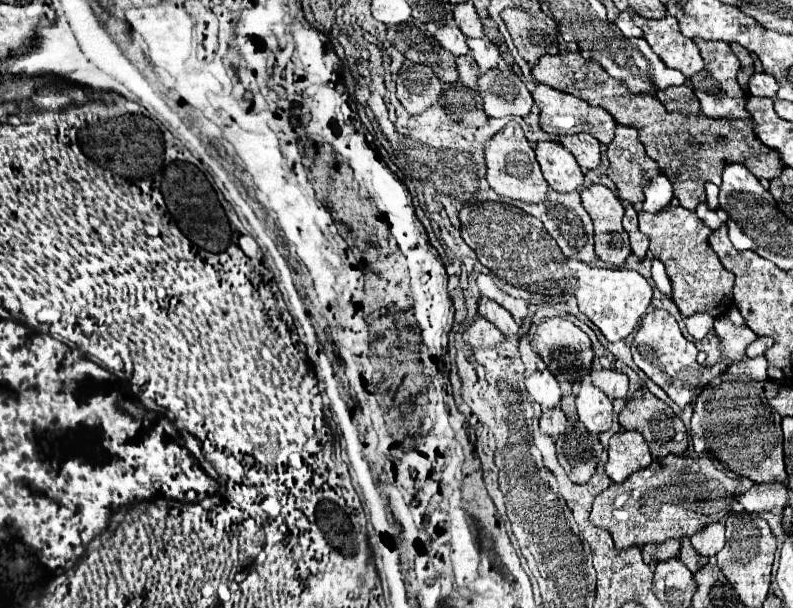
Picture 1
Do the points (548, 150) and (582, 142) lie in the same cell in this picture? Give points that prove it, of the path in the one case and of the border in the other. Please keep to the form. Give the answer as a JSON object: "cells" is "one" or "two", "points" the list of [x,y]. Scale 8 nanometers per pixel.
{"cells":"two","points":[[558,141],[568,151],[570,151],[572,155],[574,155],[576,161],[578,162],[578,165],[580,165],[580,167],[583,170]]}

